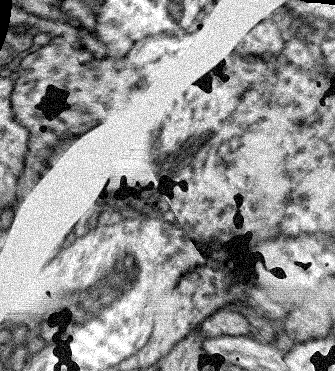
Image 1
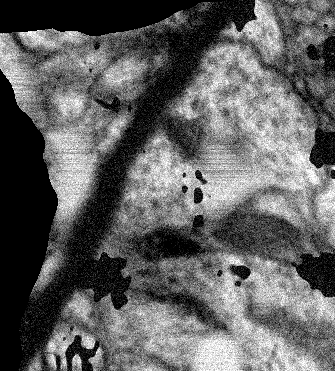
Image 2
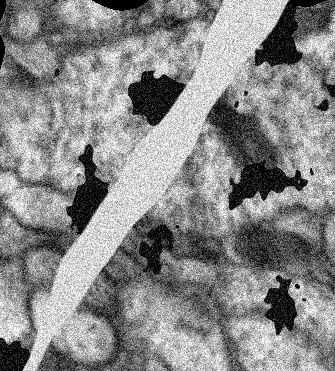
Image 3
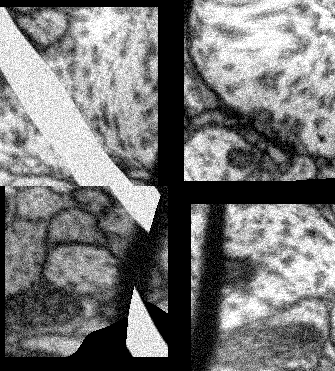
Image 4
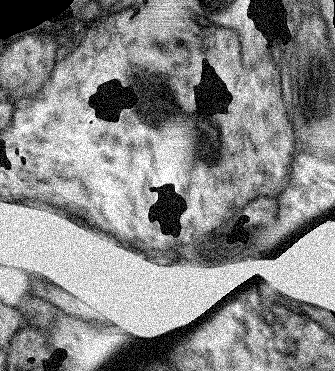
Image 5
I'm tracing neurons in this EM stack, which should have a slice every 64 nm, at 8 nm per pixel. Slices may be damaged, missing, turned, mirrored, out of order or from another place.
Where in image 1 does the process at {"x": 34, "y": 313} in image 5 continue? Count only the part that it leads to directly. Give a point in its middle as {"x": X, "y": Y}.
{"x": 266, "y": 302}

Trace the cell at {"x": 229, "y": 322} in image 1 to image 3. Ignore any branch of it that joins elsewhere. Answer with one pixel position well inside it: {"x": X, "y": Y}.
{"x": 155, "y": 368}

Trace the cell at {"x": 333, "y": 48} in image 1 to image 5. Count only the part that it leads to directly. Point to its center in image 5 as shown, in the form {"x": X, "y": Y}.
{"x": 26, "y": 67}

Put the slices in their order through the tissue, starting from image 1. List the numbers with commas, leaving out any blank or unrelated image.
1, 2, 3, 4, 5

